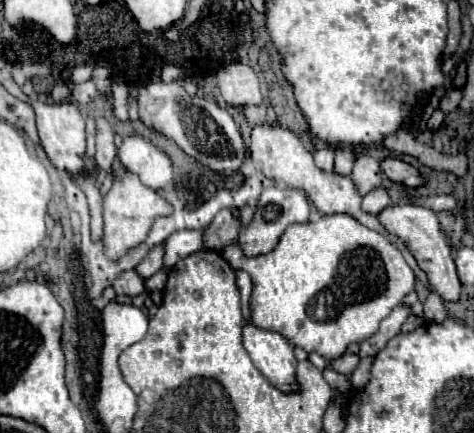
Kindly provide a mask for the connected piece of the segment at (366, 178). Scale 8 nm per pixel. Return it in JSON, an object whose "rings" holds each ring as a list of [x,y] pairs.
{"rings":[[[358,154],[354,170],[352,170],[352,180],[358,186],[360,194],[370,192],[372,188],[382,184],[382,172],[380,172],[380,162],[368,154]]]}

